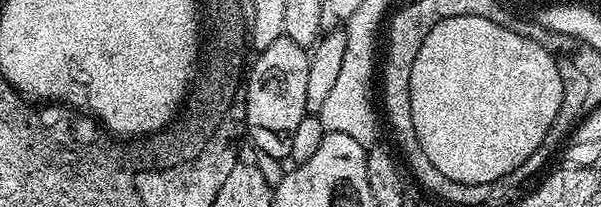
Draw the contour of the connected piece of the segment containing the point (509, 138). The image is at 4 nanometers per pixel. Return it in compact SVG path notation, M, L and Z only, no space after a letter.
M453 16L449 20L441 20L425 36L425 44L421 44L421 52L417 52L417 60L413 60L413 76L409 76L409 100L413 104L413 128L417 132L417 140L433 160L433 165L437 167L437 172L442 172L444 176L449 176L449 180L459 182L463 186L476 186L486 182L496 182L498 178L505 177L509 172L513 172L545 140L553 120L557 116L558 109L562 102L562 72L560 63L555 62L555 58L545 48L542 41L535 41L528 38L526 34L519 34L509 26L502 26L493 20L485 20L481 16Z

